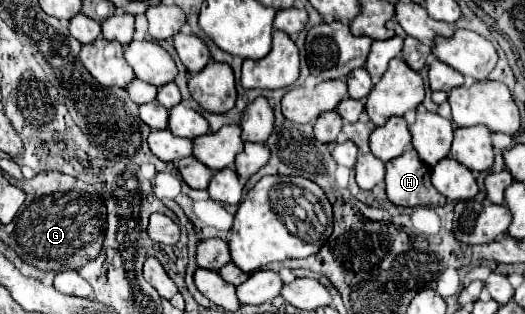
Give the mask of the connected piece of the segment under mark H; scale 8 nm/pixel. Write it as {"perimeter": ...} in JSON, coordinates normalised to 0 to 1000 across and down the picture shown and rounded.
{"perimeter":[[[779,468],[764,500],[737,519],[737,627],[749,653],[798,659],[798,653],[848,653],[848,627],[821,589],[821,538],[806,525],[794,481]]]}

